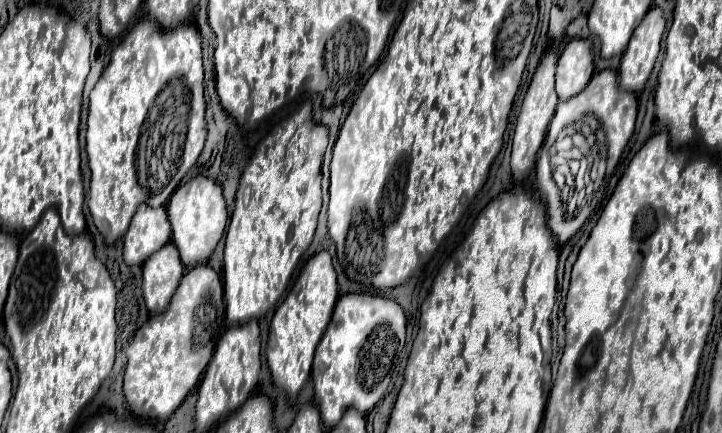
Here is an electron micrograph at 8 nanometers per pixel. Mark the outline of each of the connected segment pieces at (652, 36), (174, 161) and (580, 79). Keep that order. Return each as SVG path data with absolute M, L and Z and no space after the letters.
M653 6L635 28L619 68L619 86L625 92L641 92L651 76L661 50L665 18L659 6Z
M141 20L139 24L133 26L133 30L123 38L123 42L113 50L111 54L111 62L105 68L105 72L101 74L97 86L93 88L89 100L89 120L87 120L87 156L89 156L89 168L91 168L91 188L89 188L89 212L93 216L93 222L97 226L97 230L103 234L105 244L111 246L115 244L115 240L119 240L125 230L129 228L129 222L137 210L139 204L151 204L151 206L163 206L171 194L175 192L175 188L179 186L181 178L187 174L187 170L197 162L203 144L205 144L205 98L203 98L203 56L201 56L201 34L195 26L177 26L175 30L161 30L157 22L151 20Z
M573 38L557 62L557 96L569 100L579 94L593 76L593 52L589 40Z

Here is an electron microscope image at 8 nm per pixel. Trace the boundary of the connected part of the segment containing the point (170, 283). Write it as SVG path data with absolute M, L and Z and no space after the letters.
M165 244L143 264L143 298L151 314L165 312L179 280L183 278L183 262L175 244Z

